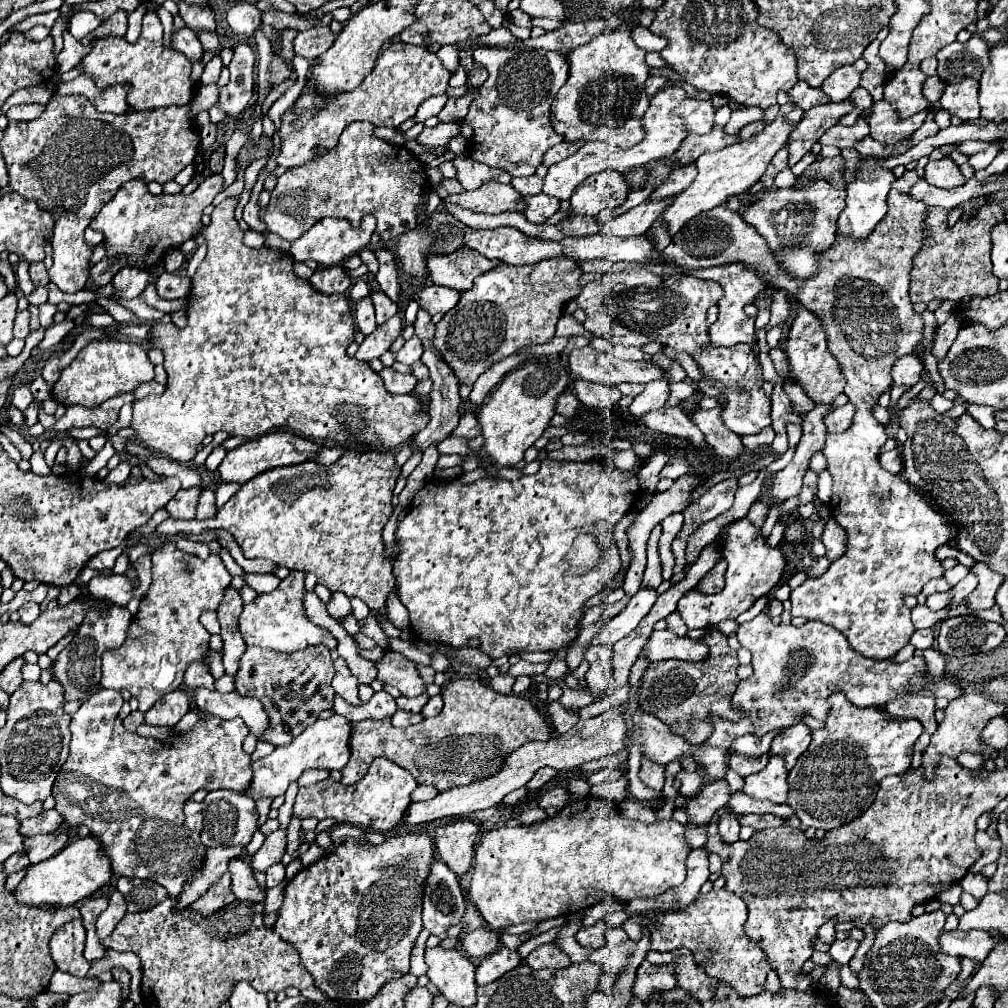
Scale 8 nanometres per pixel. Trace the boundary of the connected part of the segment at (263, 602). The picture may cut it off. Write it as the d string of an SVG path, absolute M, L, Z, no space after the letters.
M291 571L281 585L265 595L257 595L255 601L247 603L243 607L243 613L239 615L239 631L243 635L243 641L247 645L257 645L257 647L267 647L283 653L291 653L297 649L305 649L309 645L327 645L329 649L337 647L337 639L323 627L313 625L305 611L303 611L303 573L301 571Z

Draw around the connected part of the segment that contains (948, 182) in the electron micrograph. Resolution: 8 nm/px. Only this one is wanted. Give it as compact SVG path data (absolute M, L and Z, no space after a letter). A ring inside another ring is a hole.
M947 155L939 161L929 161L925 167L925 179L927 183L935 185L935 187L943 187L943 189L953 189L965 183L965 177L959 169L957 163L953 163L953 159Z

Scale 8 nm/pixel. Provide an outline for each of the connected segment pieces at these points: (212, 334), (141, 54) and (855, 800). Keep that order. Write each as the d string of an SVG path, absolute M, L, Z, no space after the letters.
M231 197L231 199L225 199L223 203L219 203L211 213L211 223L201 229L201 235L207 243L207 257L197 267L197 271L193 275L191 293L187 295L187 325L185 327L177 327L175 323L163 325L161 321L151 325L151 333L149 333L147 343L153 349L163 351L163 357L165 357L163 365L167 371L167 389L161 395L147 395L145 399L133 403L131 429L137 433L139 441L145 447L155 451L157 455L165 455L167 459L171 459L175 463L189 463L195 457L195 449L203 443L203 439L207 435L215 435L217 431L225 431L229 435L239 435L245 439L255 439L255 437L261 437L261 435L275 431L275 429L287 429L287 431L301 435L303 439L311 439L313 443L323 445L323 447L343 447L347 451L351 451L351 449L353 451L373 451L373 449L397 451L403 443L407 443L415 433L425 429L425 425L429 423L429 413L423 407L421 399L415 395L391 395L383 387L379 373L375 373L369 367L369 363L357 361L355 357L347 355L347 347L354 341L355 324L349 301L343 293L323 295L323 293L315 291L309 281L305 281L293 273L293 261L291 261L289 253L271 251L267 247L251 249L251 247L243 245L243 231L233 217L233 211L237 207L235 201L237 199Z
M149 11L143 17L143 33L135 43L127 43L123 37L103 37L93 45L91 53L85 55L79 65L83 67L83 73L95 79L99 89L105 89L113 83L129 83L131 91L127 95L127 103L137 111L187 105L195 95L195 87L189 79L191 61L177 51L165 49L163 26L155 11Z
M835 693L827 699L831 703L831 709L825 719L825 727L813 731L811 747L797 759L795 767L789 773L789 795L787 805L795 809L795 815L801 819L803 827L815 827L831 831L843 823L851 823L867 807L871 807L875 799L875 787L879 787L879 781L887 775L901 775L911 765L911 753L913 743L921 735L923 727L917 719L887 719L877 707L855 707L853 703L847 703L847 697L843 693Z

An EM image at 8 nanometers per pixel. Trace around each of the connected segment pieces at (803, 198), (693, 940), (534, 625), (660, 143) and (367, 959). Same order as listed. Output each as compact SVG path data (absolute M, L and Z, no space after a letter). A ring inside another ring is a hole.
M815 181L809 189L771 189L745 209L743 217L769 243L777 265L793 279L803 281L819 271L821 253L835 245L835 221L845 207L845 189Z
M711 889L709 893L701 893L691 905L687 905L683 911L671 911L665 915L657 917L659 927L651 929L651 949L653 951L671 951L675 947L685 947L691 949L695 963L701 965L707 975L723 979L725 983L729 983L735 991L739 991L739 995L757 995L763 991L765 985L765 977L771 971L765 953L761 951L761 947L757 943L751 943L745 933L743 933L743 923L747 921L747 907L743 903L743 899L739 895L733 895L727 889Z
M545 459L541 461L541 469L535 475L523 475L517 481L505 481L505 479L479 479L475 483L469 485L461 485L457 479L453 481L443 481L443 479L431 479L425 483L425 487L421 491L415 493L413 503L411 503L411 511L409 515L399 523L397 527L397 545L399 545L399 553L395 557L395 581L397 581L397 595L401 599L401 603L407 607L409 611L409 619L411 619L411 631L417 639L423 641L447 641L443 645L449 647L465 647L469 643L469 639L479 639L479 649L483 653L487 653L491 659L503 657L507 653L521 653L521 651L551 651L551 653L561 653L567 651L573 641L579 635L579 627L581 627L581 619L585 615L583 607L585 603L601 593L609 581L615 577L615 573L621 569L621 561L619 561L619 549L615 545L613 539L613 529L615 523L621 520L621 517L633 507L637 495L639 495L639 483L637 483L637 471L643 465L643 461L637 461L637 467L629 473L623 473L615 467L613 461L607 459L593 459L593 461L585 461L585 463L571 463L571 461L553 461L553 459ZM581 533L593 533L595 539L599 541L613 541L609 543L611 549L601 549L601 563L593 569L589 569L583 575L569 575L569 563L567 563L567 553L569 547L573 543L573 539Z
M667 85L661 91L657 91L651 101L649 101L649 109L645 111L645 119L641 123L645 137L643 141L639 141L637 145L629 147L629 149L619 149L619 147L609 147L605 143L599 141L591 141L585 143L583 149L579 149L575 155L567 157L561 163L555 163L549 167L545 183L543 183L543 193L557 197L559 201L567 201L573 193L573 189L589 175L605 171L605 169L615 169L619 173L625 175L625 179L633 185L633 187L643 187L645 181L645 169L651 161L669 157L685 139L685 135L689 131L693 133L709 133L713 127L713 115L715 115L715 107L711 105L711 101L697 101L685 95L683 89L675 87L675 85Z
M405 833L405 835L395 835L395 837L387 837L385 843L379 843L379 845L373 845L373 843L359 843L357 839L353 837L347 837L333 853L321 857L319 861L315 861L313 865L301 869L285 887L285 899L283 899L283 905L281 909L277 911L277 923L273 925L273 929L285 939L289 941L301 955L301 963L303 967L313 975L315 979L315 985L329 997L335 997L335 999L349 999L349 1001L341 1001L341 1003L355 1003L355 1001L361 1001L361 999L371 999L385 981L393 979L393 977L399 977L403 973L409 971L409 955L411 955L411 949L423 929L423 923L419 919L419 907L421 907L421 901L423 901L423 883L427 879L427 871L431 871L431 863L435 861L435 855L433 855L433 839L427 835L427 833Z

